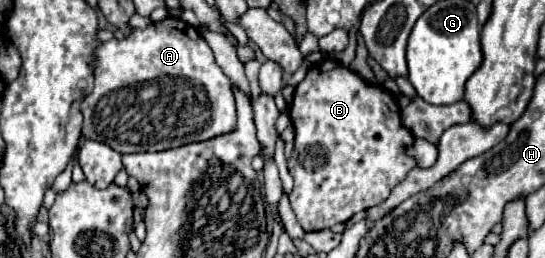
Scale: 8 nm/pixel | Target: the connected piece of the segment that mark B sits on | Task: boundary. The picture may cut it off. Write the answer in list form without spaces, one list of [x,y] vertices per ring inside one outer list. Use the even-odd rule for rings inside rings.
[[[325,57],[307,69],[305,79],[295,89],[289,117],[295,129],[295,147],[289,159],[289,173],[295,179],[295,187],[289,201],[305,231],[347,223],[355,213],[387,199],[391,189],[417,167],[417,159],[407,153],[407,147],[413,145],[415,137],[401,121],[397,95],[379,85],[367,83],[355,71],[343,67],[331,57]]]

